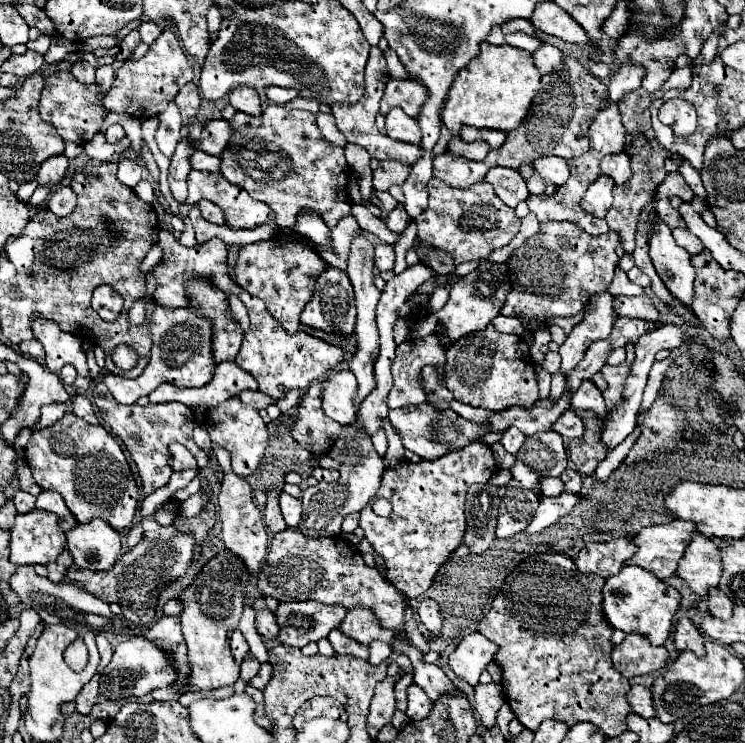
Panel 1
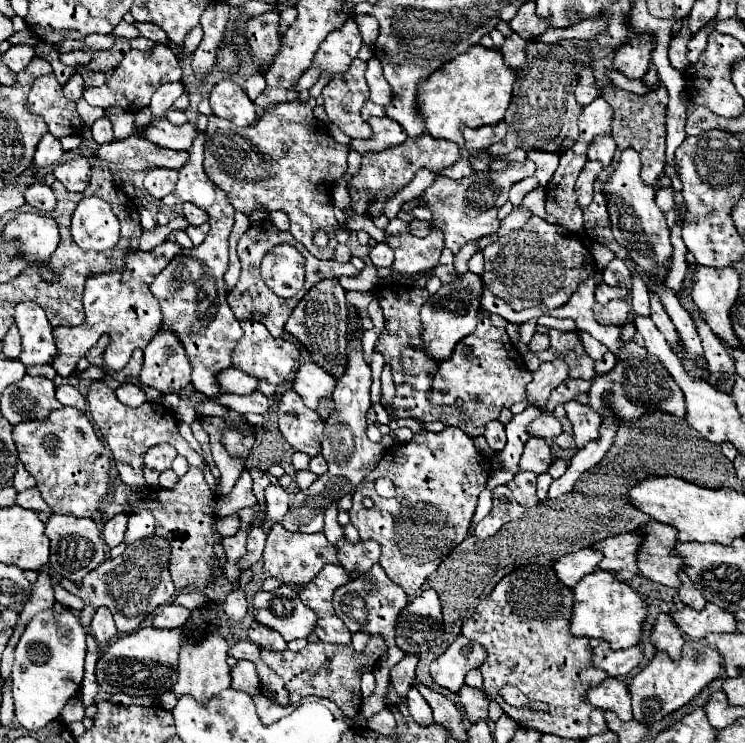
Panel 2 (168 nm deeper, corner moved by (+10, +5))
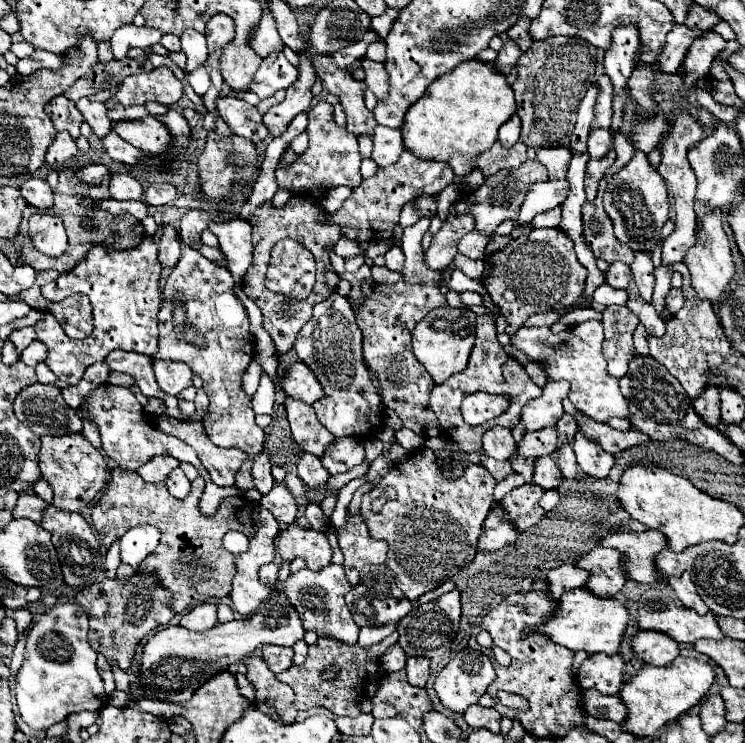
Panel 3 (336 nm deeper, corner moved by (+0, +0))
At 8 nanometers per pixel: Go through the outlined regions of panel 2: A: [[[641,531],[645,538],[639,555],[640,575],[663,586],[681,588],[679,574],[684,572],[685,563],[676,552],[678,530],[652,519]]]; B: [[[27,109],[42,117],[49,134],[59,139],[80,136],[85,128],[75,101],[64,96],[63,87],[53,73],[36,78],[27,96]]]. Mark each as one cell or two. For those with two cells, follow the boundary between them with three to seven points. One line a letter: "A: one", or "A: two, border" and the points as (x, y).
A: one
B: one

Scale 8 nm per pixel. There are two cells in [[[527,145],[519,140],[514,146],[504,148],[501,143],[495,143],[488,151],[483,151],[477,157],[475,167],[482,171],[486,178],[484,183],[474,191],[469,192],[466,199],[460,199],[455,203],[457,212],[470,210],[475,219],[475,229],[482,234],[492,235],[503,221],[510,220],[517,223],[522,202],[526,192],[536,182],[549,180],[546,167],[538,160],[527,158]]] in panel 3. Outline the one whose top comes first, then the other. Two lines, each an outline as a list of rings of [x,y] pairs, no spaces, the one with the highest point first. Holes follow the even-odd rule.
[[[519,140],[514,146],[504,148],[501,143],[495,143],[488,151],[483,151],[477,157],[475,167],[482,171],[485,178],[491,177],[502,169],[518,169],[527,160],[527,145]]]
[[[528,159],[523,161],[518,169],[502,169],[491,177],[485,179],[484,183],[474,191],[469,192],[466,199],[460,199],[455,203],[457,212],[470,210],[475,219],[475,229],[482,234],[492,235],[503,221],[510,220],[517,223],[522,202],[526,192],[536,182],[549,180],[549,173],[546,167],[538,160]]]

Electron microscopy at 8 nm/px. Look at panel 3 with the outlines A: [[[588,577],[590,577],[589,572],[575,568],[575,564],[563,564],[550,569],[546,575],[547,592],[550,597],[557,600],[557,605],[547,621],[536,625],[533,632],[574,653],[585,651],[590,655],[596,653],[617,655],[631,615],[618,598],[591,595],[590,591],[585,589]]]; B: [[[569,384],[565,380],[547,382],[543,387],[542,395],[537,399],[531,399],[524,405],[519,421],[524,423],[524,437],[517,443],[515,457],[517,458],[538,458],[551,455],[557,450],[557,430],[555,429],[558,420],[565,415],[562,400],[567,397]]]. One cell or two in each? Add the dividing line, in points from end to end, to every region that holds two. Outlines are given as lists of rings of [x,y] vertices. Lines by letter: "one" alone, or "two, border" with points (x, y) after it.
A: two, border (584, 588), (573, 588), (557, 600)
B: two, border (554, 428), (544, 427), (525, 433)

